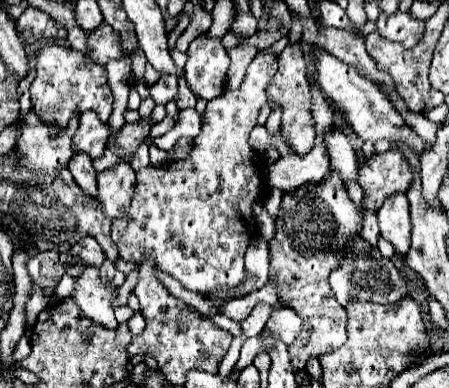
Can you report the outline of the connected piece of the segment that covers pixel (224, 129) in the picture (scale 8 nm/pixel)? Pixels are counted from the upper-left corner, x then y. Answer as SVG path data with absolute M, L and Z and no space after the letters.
M259 53L247 67L247 73L243 77L243 83L237 91L225 91L223 95L219 95L219 99L211 99L207 103L207 109L203 113L203 127L201 127L201 133L193 139L193 149L191 153L185 157L185 159L177 159L169 165L149 165L145 169L141 169L137 173L137 185L135 185L135 195L127 207L127 211L123 215L119 215L119 219L113 221L113 227L111 227L111 239L113 243L117 245L117 251L119 251L119 257L123 261L135 261L135 263L143 263L143 259L153 259L155 265L159 269L163 269L165 273L169 273L171 277L175 277L185 289L189 291L197 291L197 293L203 293L203 295L215 295L217 299L231 299L231 297L237 297L239 295L239 287L249 279L249 273L245 269L245 251L247 251L247 245L251 243L253 237L257 237L257 221L255 221L255 213L253 213L253 205L263 201L263 197L267 195L267 161L255 151L251 149L251 145L247 143L249 139L249 133L253 131L253 127L257 125L257 115L261 111L261 107L267 105L267 83L271 81L275 73L275 57L269 55L269 53Z

